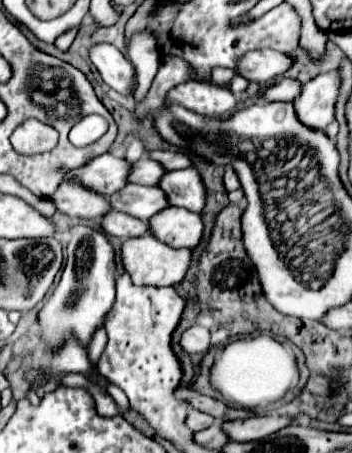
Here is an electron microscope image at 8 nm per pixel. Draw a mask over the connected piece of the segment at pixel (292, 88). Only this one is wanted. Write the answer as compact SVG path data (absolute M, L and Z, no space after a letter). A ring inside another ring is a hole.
M283 77L279 83L267 87L263 97L267 101L293 101L295 97L299 97L299 89L301 89L301 83L297 79Z

